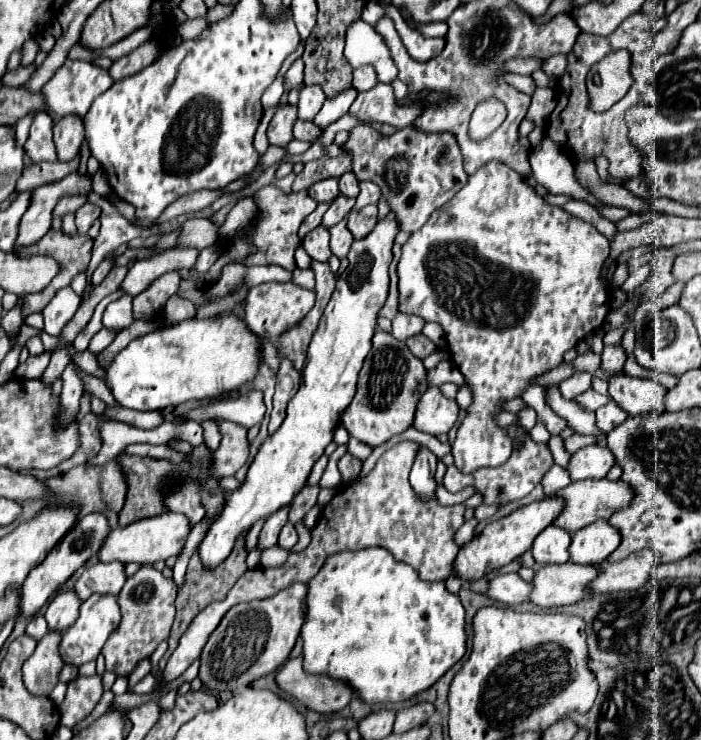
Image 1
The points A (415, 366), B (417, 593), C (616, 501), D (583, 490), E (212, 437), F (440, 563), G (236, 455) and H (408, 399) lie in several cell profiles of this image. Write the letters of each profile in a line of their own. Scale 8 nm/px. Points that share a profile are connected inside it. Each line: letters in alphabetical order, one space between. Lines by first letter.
A H
B
C D
E
F
G

